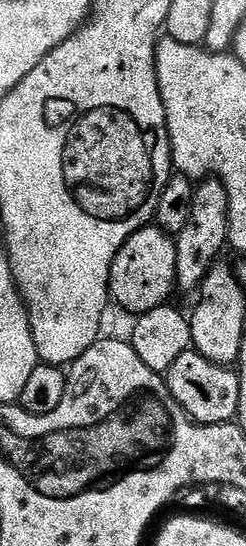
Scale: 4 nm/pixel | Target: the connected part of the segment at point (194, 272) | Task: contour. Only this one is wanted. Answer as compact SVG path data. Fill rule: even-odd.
M206 177L196 184L191 205L191 218L187 226L175 236L176 290L196 292L214 263L218 262L221 250L226 250L229 241L229 198L223 181Z

